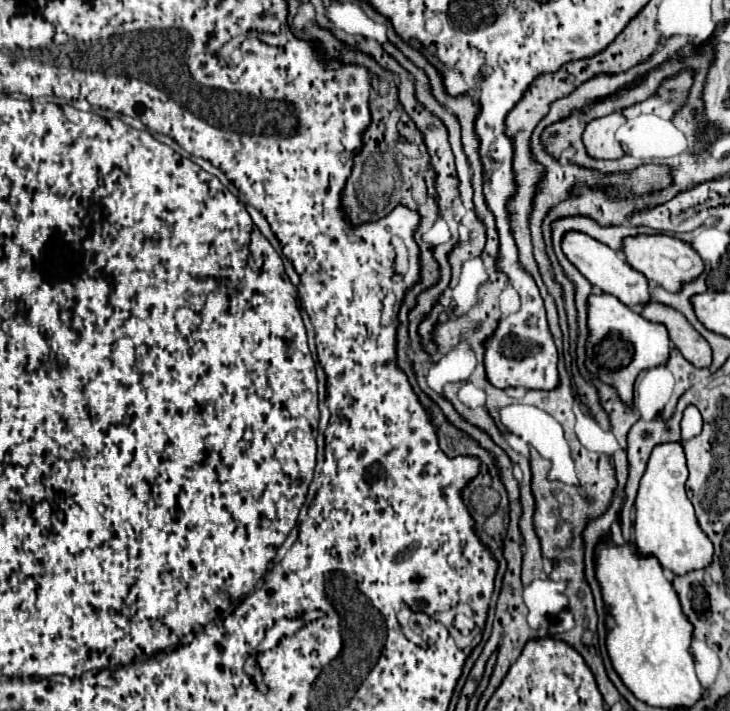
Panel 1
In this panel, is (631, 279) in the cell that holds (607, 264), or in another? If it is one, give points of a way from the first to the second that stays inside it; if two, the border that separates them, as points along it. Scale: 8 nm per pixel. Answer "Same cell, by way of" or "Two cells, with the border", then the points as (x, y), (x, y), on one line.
Same cell, by way of (617, 279)

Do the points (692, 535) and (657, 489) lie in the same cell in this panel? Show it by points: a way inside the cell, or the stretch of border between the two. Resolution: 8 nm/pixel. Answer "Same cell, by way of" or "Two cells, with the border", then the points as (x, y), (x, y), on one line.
Same cell, by way of (672, 512)

